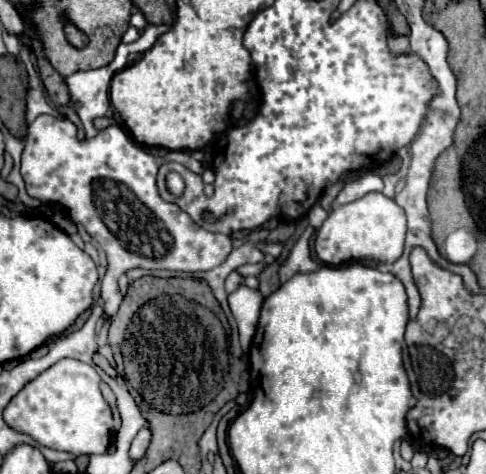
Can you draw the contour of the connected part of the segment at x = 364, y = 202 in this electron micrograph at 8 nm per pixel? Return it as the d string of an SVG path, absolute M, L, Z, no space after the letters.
M370 192L350 204L334 208L332 214L328 214L316 232L314 250L318 260L326 266L342 266L348 262L390 264L400 258L404 236L404 210L400 210L400 206L396 206L396 202L392 202L392 198L386 198L382 192Z

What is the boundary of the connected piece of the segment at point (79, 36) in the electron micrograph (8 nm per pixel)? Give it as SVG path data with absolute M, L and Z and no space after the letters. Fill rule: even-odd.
M66 24L66 38L68 38L68 42L72 44L72 46L76 46L76 48L82 48L82 46L86 46L88 44L88 38L86 38L86 34L84 32L80 32L76 26L72 26L72 24Z

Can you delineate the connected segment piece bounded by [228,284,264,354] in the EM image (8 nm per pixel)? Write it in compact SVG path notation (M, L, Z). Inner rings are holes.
M240 284L230 296L228 296L228 304L232 310L232 316L238 322L238 330L240 330L240 344L242 344L242 352L248 352L250 340L256 332L256 324L258 324L258 316L260 316L260 306L262 306L264 296L260 294L260 290L252 290L246 284Z

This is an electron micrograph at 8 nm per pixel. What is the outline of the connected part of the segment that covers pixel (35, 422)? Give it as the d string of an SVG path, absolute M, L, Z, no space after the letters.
M64 358L40 376L30 380L4 408L6 424L32 436L40 446L70 454L104 454L110 444L112 412L100 394L98 372L80 360Z

